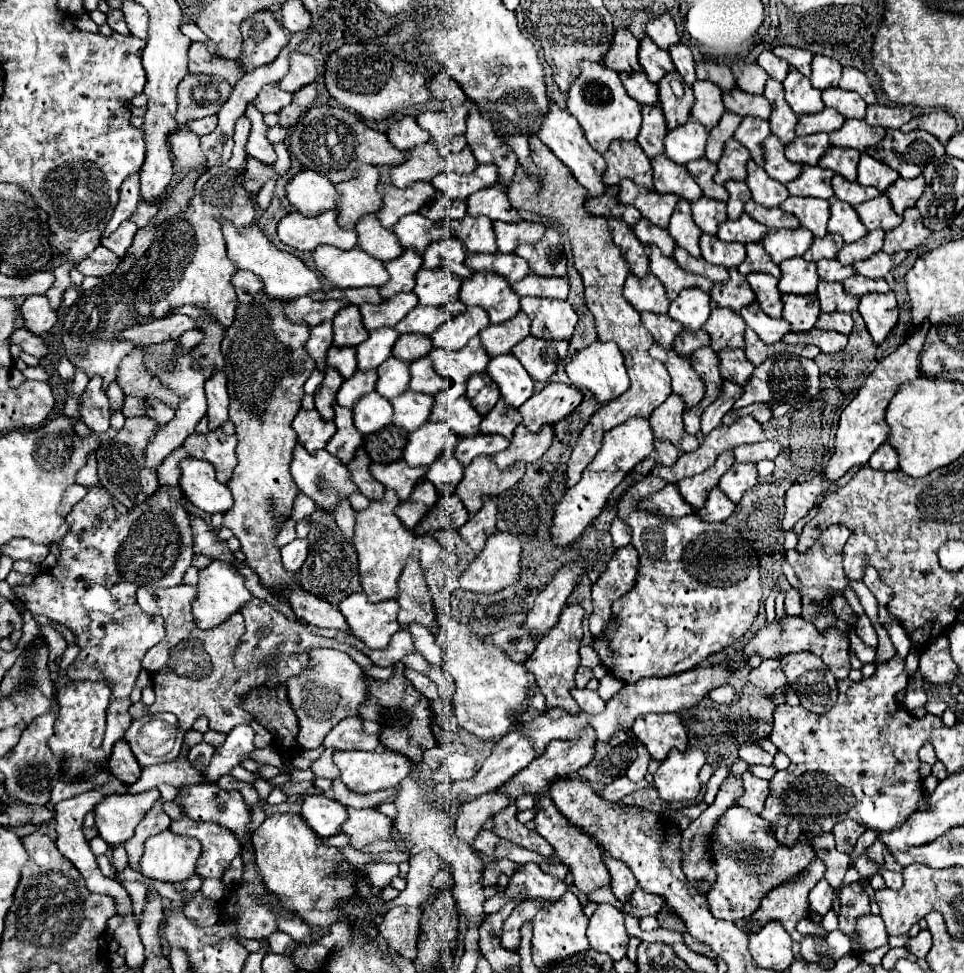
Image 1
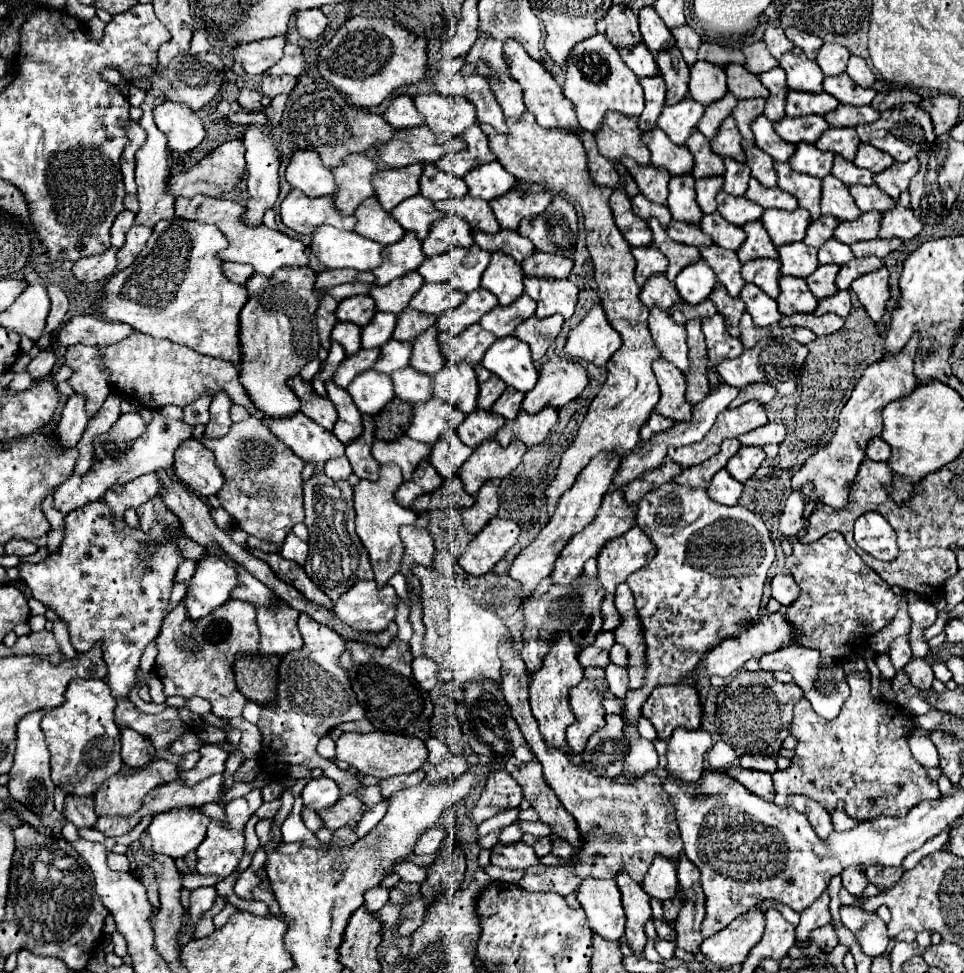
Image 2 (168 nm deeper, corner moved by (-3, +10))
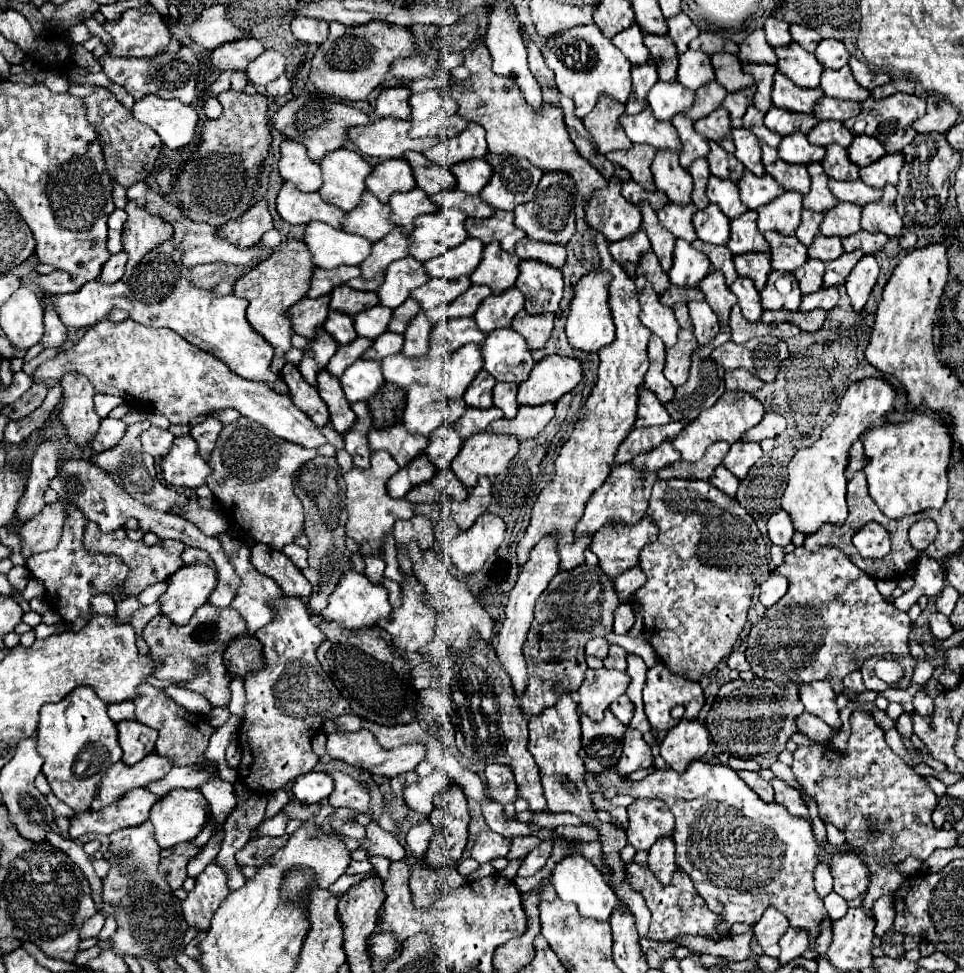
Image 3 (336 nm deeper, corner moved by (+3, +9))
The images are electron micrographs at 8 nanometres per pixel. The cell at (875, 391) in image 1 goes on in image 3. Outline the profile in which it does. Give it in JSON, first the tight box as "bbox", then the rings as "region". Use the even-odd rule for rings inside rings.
{"bbox":[782,379,894,535],"region":[[[862,379],[850,385],[840,401],[834,421],[822,431],[822,437],[794,455],[788,465],[788,487],[782,495],[782,509],[790,515],[798,533],[812,535],[826,523],[840,527],[846,521],[848,507],[844,469],[848,465],[848,449],[866,433],[866,429],[872,429],[872,425],[882,421],[894,403],[894,395],[894,389],[884,379]]]}

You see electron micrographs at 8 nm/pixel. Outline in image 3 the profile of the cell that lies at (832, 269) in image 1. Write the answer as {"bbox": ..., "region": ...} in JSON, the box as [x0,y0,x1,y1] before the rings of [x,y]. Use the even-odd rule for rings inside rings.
{"bbox":[808,233,842,263],"region":[[[818,233],[812,241],[812,245],[808,247],[808,257],[810,259],[820,259],[824,263],[830,263],[834,259],[838,259],[842,255],[842,243],[838,237],[826,237],[822,233]]]}

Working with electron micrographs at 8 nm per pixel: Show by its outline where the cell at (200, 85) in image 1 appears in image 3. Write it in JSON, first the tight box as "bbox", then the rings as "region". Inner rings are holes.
{"bbox":[100,47,200,105],"region":[[[182,47],[178,53],[158,53],[154,57],[112,57],[110,53],[100,59],[102,71],[116,85],[122,85],[134,99],[142,99],[144,95],[158,95],[162,99],[180,99],[190,105],[196,97],[196,75],[200,67],[198,55],[190,47]]]}

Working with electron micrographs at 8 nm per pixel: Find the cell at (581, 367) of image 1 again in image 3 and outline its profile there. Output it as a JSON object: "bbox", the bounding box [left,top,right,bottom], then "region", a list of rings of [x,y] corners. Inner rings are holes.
{"bbox":[566,269,614,351],"region":[[[592,269],[588,271],[576,285],[574,285],[574,297],[570,301],[570,311],[566,317],[566,335],[572,347],[582,351],[598,351],[614,341],[614,321],[612,311],[608,305],[608,285],[612,275],[604,269]]]}

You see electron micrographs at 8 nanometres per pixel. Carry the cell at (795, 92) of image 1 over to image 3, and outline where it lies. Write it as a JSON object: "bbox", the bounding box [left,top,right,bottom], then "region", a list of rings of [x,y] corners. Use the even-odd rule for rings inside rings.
{"bbox":[776,43,824,87],"region":[[[790,43],[786,47],[776,47],[778,69],[790,77],[798,87],[818,87],[820,75],[824,67],[816,59],[814,53],[808,53],[798,43]]]}

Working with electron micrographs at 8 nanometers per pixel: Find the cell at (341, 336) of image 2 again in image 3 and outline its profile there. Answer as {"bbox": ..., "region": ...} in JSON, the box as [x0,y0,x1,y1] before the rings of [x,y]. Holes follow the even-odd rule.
{"bbox":[324,311,358,345],"region":[[[330,311],[324,329],[336,339],[336,343],[340,345],[348,345],[350,341],[354,341],[358,335],[354,331],[354,321],[350,315],[346,313],[338,313],[338,311]]]}

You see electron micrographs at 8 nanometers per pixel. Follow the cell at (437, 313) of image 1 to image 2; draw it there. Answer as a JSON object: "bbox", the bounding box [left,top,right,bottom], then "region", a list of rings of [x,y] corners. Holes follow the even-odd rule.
{"bbox":[410,284,466,316],"region":[[[424,284],[410,300],[410,308],[424,312],[424,314],[440,316],[446,310],[462,304],[464,298],[466,298],[466,294],[456,292],[456,288],[452,288],[452,284]]]}

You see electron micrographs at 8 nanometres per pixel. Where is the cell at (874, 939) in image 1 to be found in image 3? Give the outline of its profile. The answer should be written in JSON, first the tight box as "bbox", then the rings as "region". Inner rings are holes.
{"bbox":[824,893,846,919],"region":[[[830,893],[826,899],[824,899],[824,905],[826,905],[826,911],[830,915],[830,919],[842,919],[844,917],[844,911],[846,911],[846,901],[838,895],[838,893]]]}

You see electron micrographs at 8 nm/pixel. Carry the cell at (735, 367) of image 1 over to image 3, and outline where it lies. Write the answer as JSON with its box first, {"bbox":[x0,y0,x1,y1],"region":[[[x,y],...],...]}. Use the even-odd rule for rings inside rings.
{"bbox":[688,301,718,345],"region":[[[690,301],[688,311],[694,325],[694,337],[698,345],[710,343],[718,335],[718,319],[706,301]]]}

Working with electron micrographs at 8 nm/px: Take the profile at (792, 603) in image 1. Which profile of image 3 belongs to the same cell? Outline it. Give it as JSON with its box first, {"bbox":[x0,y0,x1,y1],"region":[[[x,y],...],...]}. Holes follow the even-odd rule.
{"bbox":[760,573,788,609],"region":[[[772,573],[766,581],[760,583],[760,603],[768,609],[772,607],[780,597],[784,597],[788,589],[788,583],[786,583],[786,577],[778,575],[778,573]]]}

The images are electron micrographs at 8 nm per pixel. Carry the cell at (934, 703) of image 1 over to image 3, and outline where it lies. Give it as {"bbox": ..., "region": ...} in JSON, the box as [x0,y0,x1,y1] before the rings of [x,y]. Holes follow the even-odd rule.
{"bbox":[746,547,910,693],"region":[[[796,547],[784,557],[784,563],[776,567],[776,573],[788,579],[788,593],[770,609],[746,635],[746,659],[750,671],[760,679],[770,679],[784,689],[788,681],[796,685],[812,683],[816,679],[830,679],[832,689],[840,693],[844,689],[842,679],[862,667],[862,663],[876,655],[910,655],[908,633],[910,617],[898,611],[890,601],[886,601],[878,589],[876,581],[862,573],[842,551],[834,547],[822,547],[816,553],[806,553],[804,547]]]}

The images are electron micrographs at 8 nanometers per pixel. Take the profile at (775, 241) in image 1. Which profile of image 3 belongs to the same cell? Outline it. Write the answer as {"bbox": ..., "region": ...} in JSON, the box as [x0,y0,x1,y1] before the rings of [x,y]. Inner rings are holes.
{"bbox":[758,191,802,235],"region":[[[784,191],[774,201],[758,209],[758,229],[760,233],[776,229],[778,233],[794,235],[800,223],[800,211],[802,211],[802,195],[796,191]]]}

